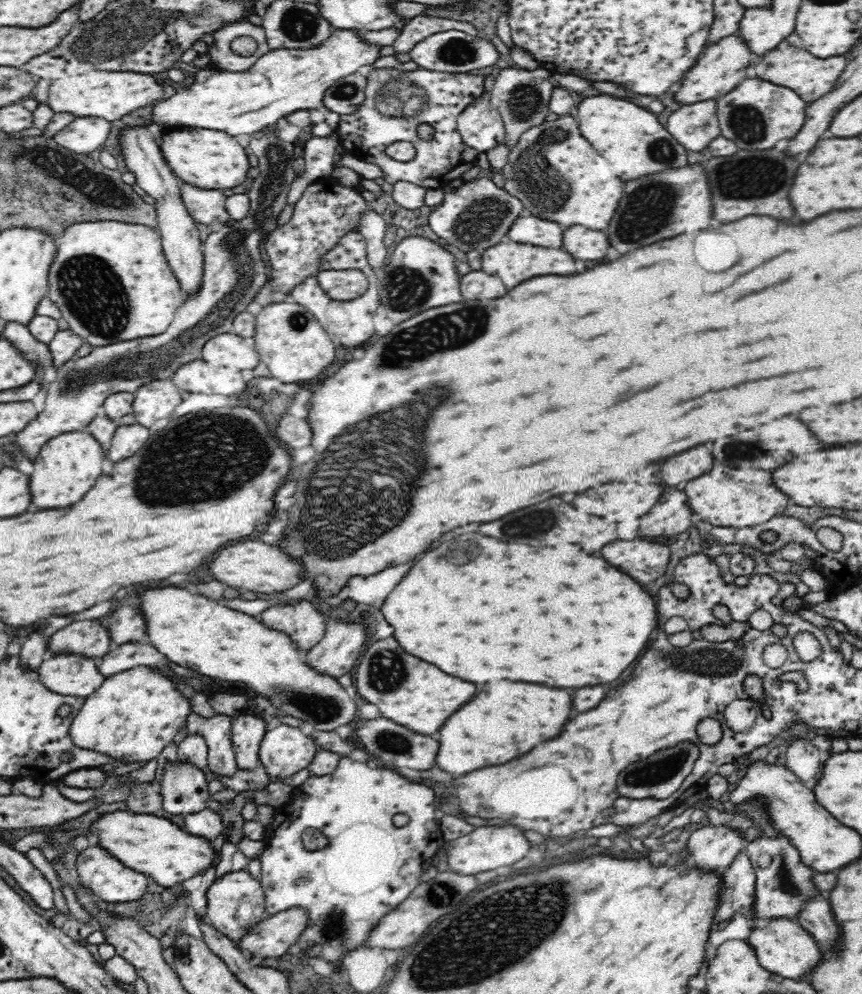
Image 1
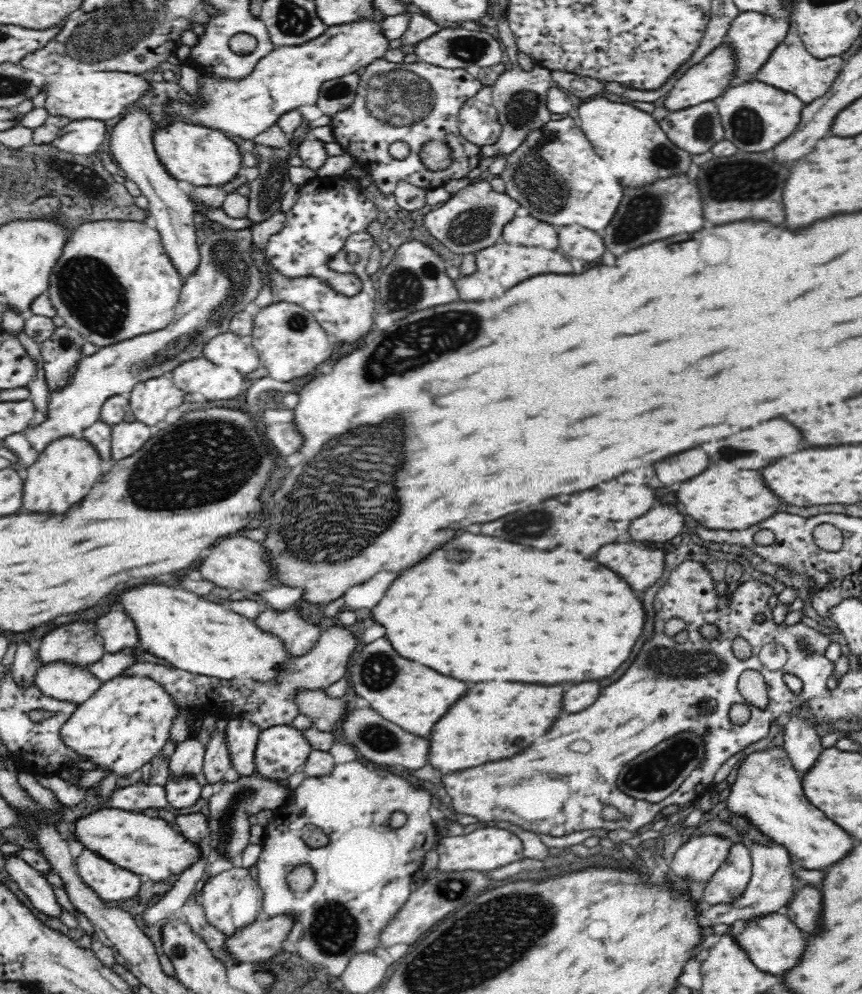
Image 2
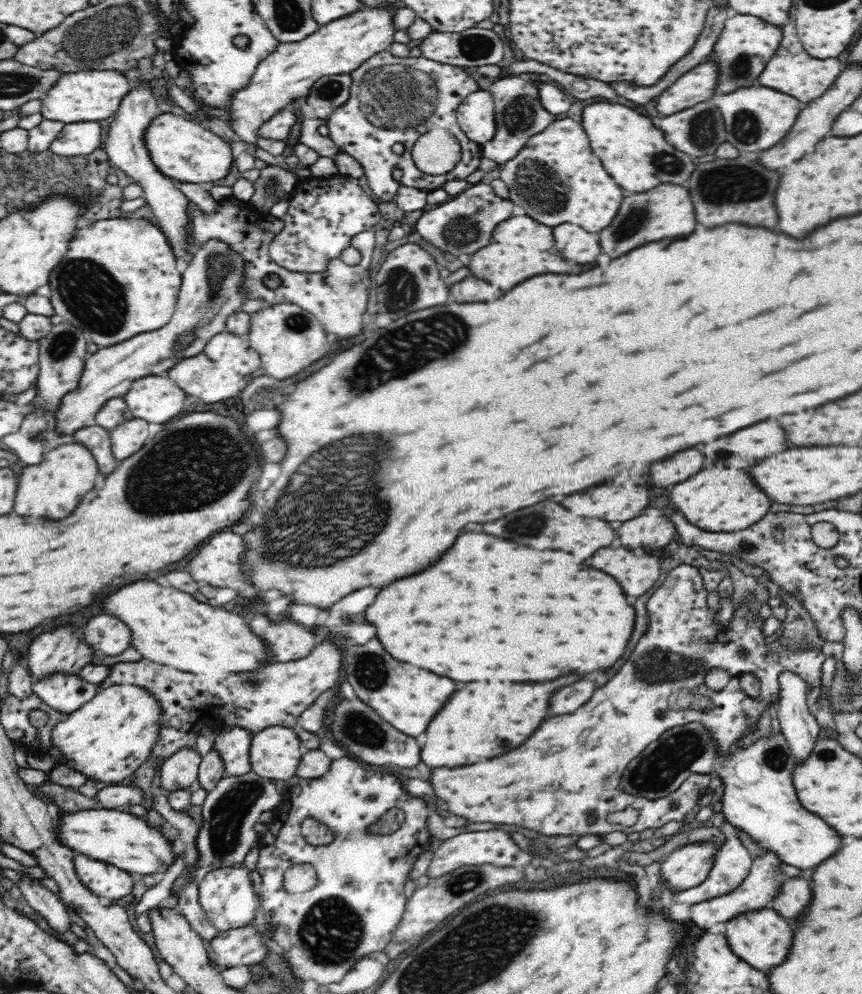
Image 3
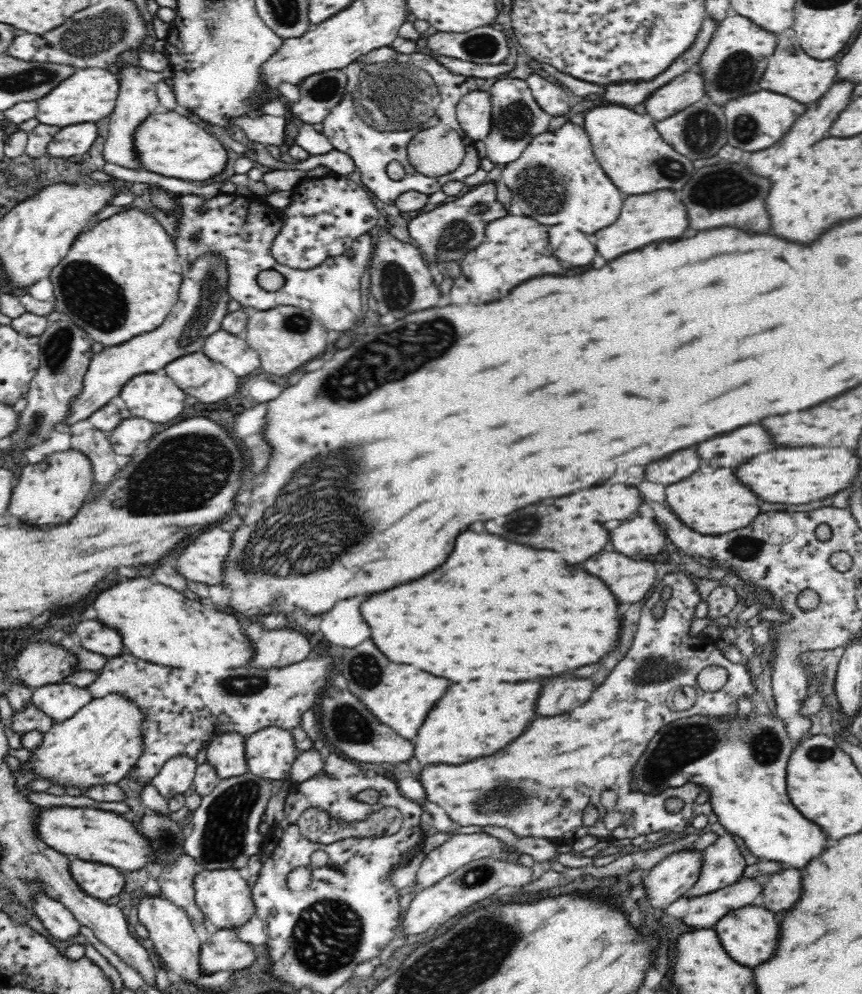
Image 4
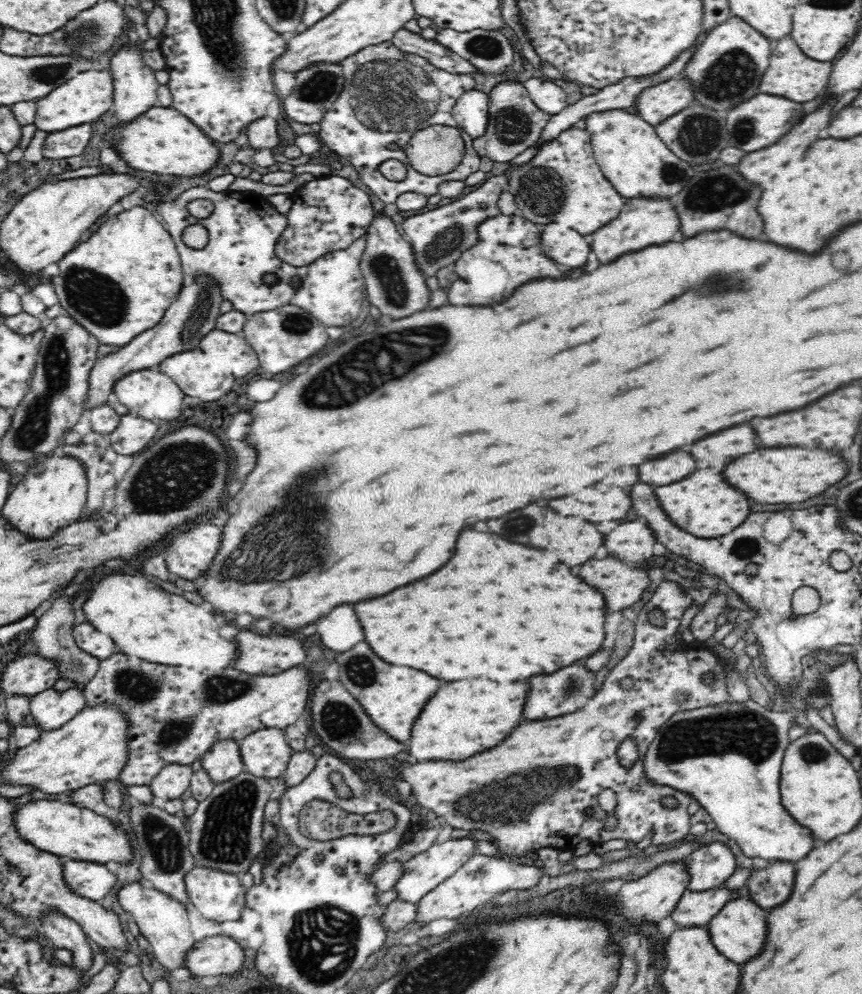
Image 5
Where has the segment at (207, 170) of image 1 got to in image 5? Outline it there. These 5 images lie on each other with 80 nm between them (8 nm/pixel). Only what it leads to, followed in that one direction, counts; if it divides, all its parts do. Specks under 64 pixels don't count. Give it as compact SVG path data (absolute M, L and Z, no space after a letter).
M152 106L144 114L122 126L111 128L110 147L118 151L121 164L133 170L174 174L176 176L200 176L218 162L218 149L204 131L178 110L166 106Z

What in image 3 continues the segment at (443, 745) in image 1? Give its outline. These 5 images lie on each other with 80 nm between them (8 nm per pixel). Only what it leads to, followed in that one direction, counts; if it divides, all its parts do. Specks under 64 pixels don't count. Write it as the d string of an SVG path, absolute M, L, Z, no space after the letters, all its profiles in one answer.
M579 674L558 677L552 682L530 682L530 684L486 684L486 682L468 682L458 688L442 710L432 718L426 728L426 742L420 750L421 761L432 769L438 766L468 766L486 758L494 758L504 754L506 750L514 750L522 744L528 734L542 722L542 716L548 714L548 698L550 694L566 684L582 679Z

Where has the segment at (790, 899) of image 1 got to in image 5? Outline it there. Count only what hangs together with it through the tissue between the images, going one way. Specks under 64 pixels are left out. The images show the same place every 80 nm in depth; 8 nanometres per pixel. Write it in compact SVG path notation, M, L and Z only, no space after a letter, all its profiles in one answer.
M714 888L706 891L682 892L680 900L669 913L672 920L680 926L704 926L708 924L720 908L739 895L747 896L746 890L730 891L724 888Z

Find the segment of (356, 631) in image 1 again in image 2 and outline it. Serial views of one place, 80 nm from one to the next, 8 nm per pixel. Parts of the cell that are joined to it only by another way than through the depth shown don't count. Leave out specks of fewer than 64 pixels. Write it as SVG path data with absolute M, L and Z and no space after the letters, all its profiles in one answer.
M338 626L324 629L318 642L305 654L292 657L282 662L276 670L276 676L266 682L258 682L251 678L232 678L222 680L204 675L192 674L174 666L159 663L141 662L134 663L124 668L121 674L126 677L150 678L164 687L164 691L176 703L176 716L172 718L172 726L168 732L168 741L177 746L185 740L195 738L191 734L191 720L200 720L210 715L214 718L246 719L256 723L261 729L271 726L290 725L301 713L296 702L296 697L304 691L324 691L328 686L338 682L346 674L348 658L358 649L358 640L350 630Z

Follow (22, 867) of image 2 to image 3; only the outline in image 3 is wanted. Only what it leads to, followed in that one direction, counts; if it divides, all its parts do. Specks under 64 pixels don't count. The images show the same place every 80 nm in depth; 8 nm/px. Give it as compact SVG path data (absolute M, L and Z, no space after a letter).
M26 874L23 876L24 880L20 882L19 887L28 904L46 919L50 928L56 933L62 936L71 931L74 923L67 906L52 891L29 880Z

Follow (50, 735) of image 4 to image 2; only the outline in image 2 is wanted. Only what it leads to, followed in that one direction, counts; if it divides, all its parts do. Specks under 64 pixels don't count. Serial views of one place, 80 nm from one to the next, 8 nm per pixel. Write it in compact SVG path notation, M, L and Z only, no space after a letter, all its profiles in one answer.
M118 675L103 683L100 690L97 690L86 702L77 706L72 716L62 724L60 739L69 750L81 756L82 760L96 765L96 769L109 770L111 774L108 776L125 778L150 763L168 742L168 732L170 732L172 718L176 716L176 712L178 709L176 709L174 699L164 691L160 683L150 678L136 677L136 675L133 677Z

